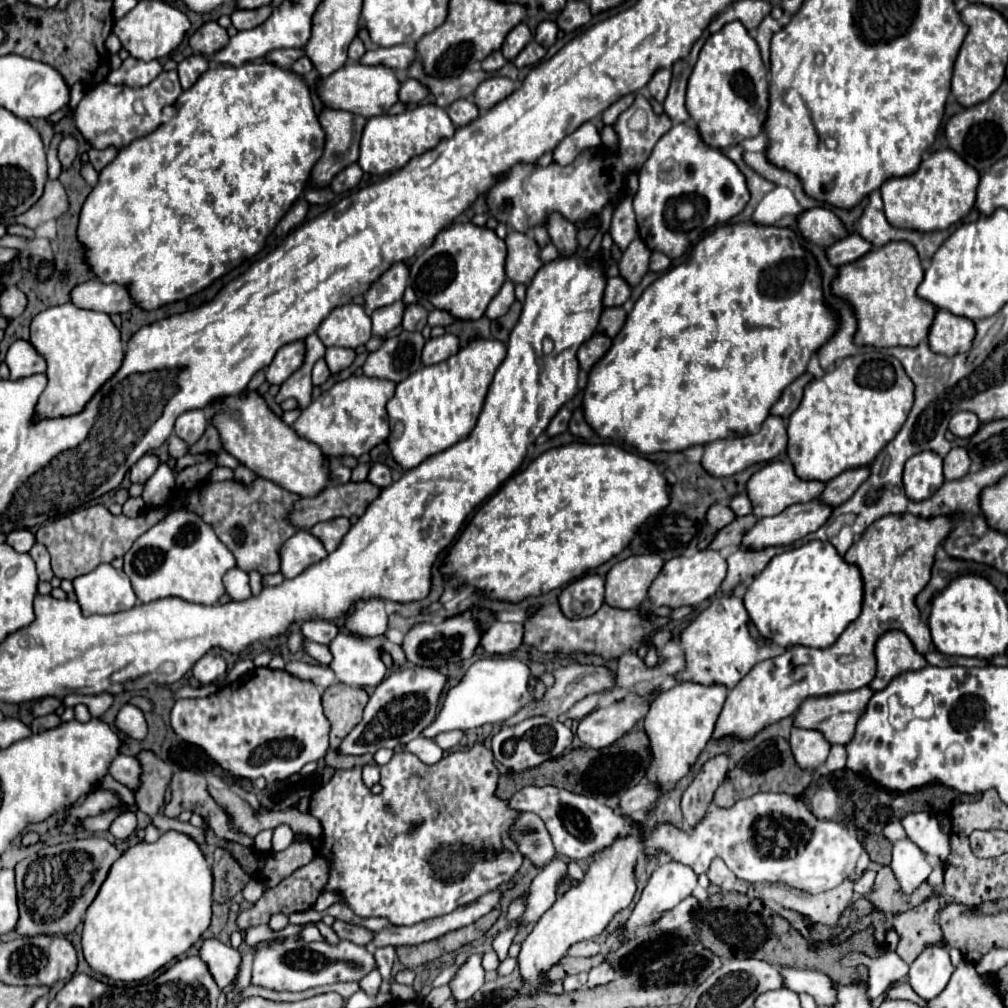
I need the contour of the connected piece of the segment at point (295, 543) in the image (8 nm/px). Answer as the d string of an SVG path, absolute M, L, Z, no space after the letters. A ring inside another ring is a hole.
M298 529L280 549L280 573L286 579L294 579L310 565L326 557L324 545L306 529Z

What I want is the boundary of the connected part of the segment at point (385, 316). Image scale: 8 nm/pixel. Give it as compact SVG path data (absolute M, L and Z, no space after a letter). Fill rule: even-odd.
M400 301L376 309L370 317L372 317L372 333L378 337L388 335L392 329L396 329L402 323L402 313L404 313L404 305Z

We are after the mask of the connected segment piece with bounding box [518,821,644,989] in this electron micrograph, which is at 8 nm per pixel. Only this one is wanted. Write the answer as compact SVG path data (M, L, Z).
M638 821L636 835L618 837L618 841L612 841L612 845L602 849L602 853L598 853L598 857L590 861L584 877L574 887L570 887L562 897L558 897L556 903L536 921L530 935L522 943L518 955L524 989L536 989L536 985L548 983L540 977L542 971L558 963L566 955L570 945L600 935L614 919L614 915L630 905L636 893L634 869L638 863L638 855L642 853L642 829L644 823Z

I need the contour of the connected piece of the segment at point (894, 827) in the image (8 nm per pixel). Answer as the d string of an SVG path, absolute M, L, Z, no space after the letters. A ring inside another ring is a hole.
M898 821L886 823L882 831L884 831L884 837L890 839L890 841L898 841L898 839L904 839L904 837L906 837L906 835L904 835L904 829L902 829L902 825L900 825Z

